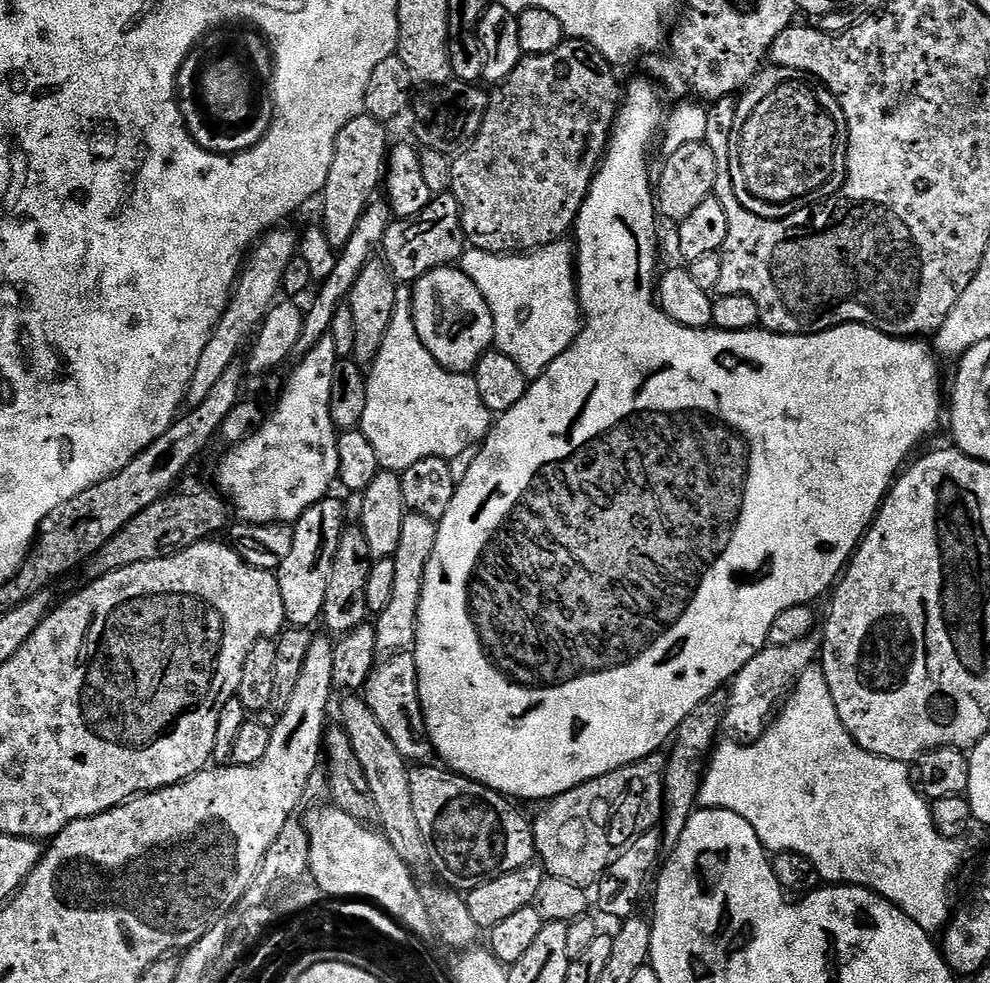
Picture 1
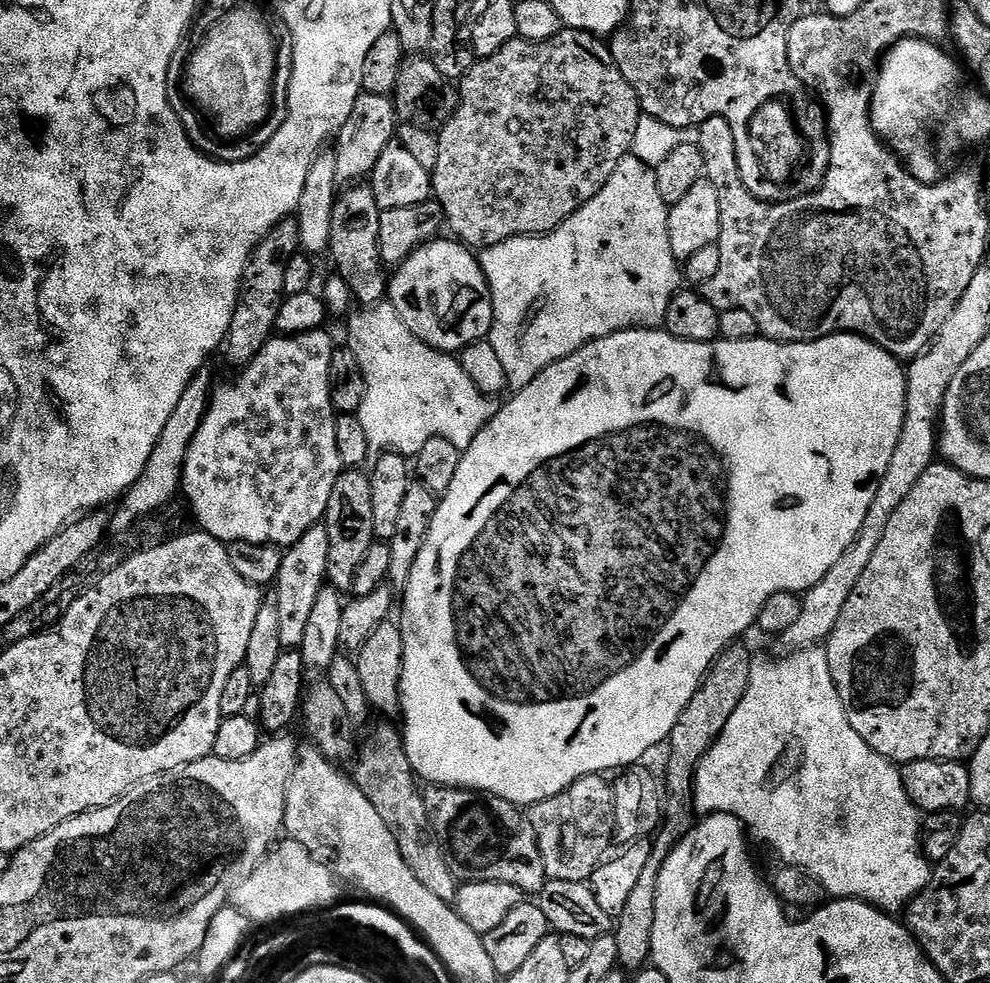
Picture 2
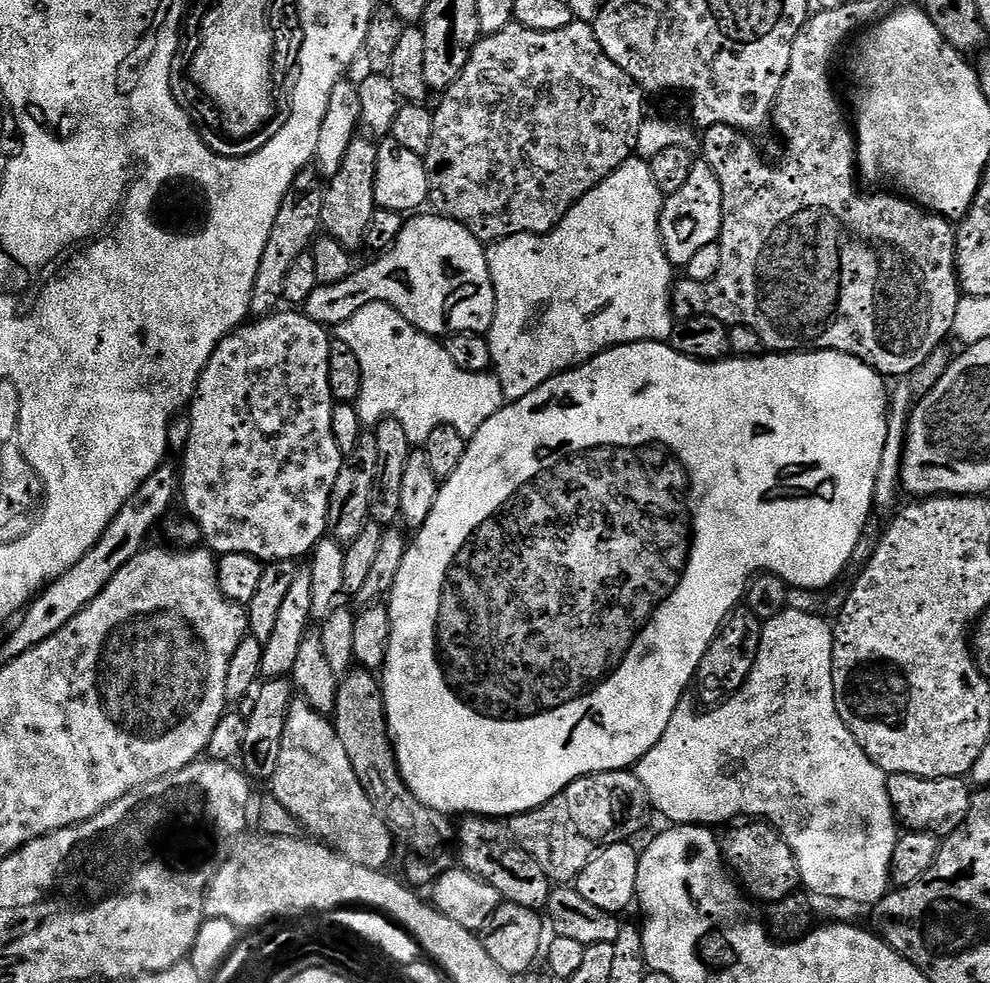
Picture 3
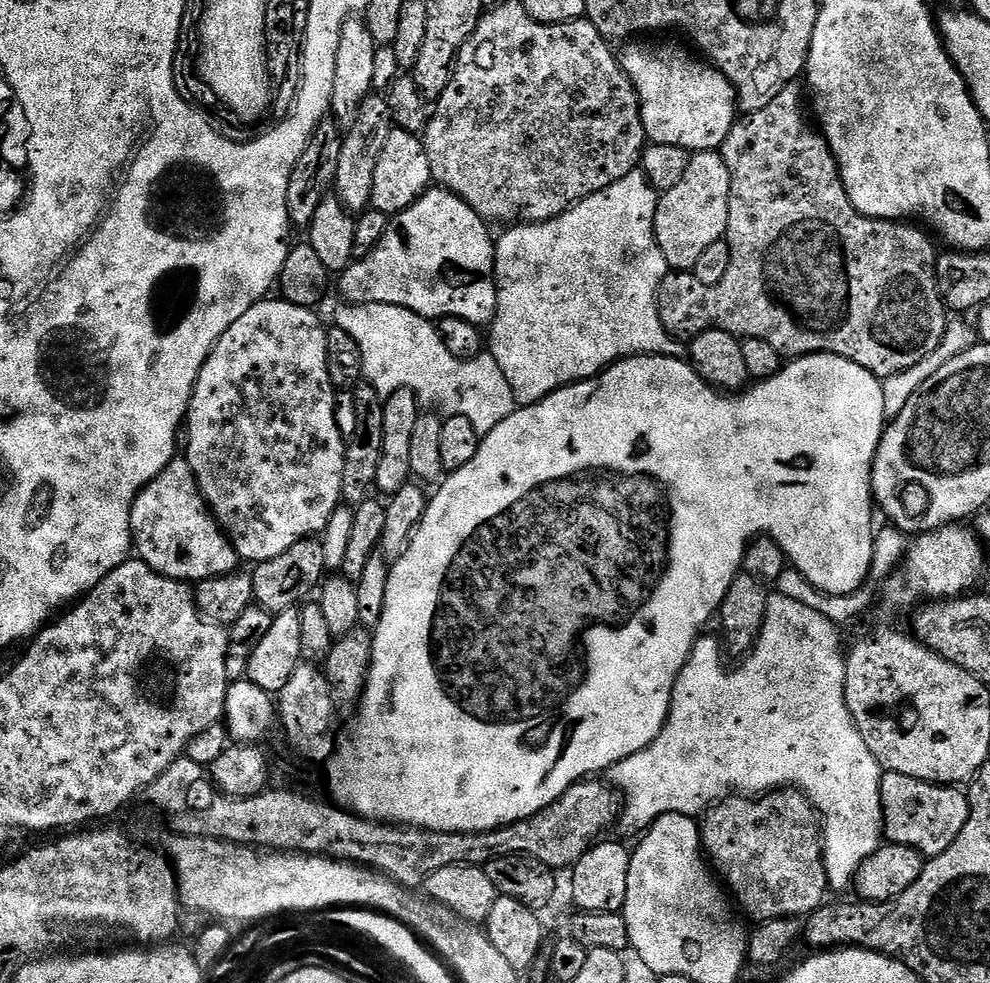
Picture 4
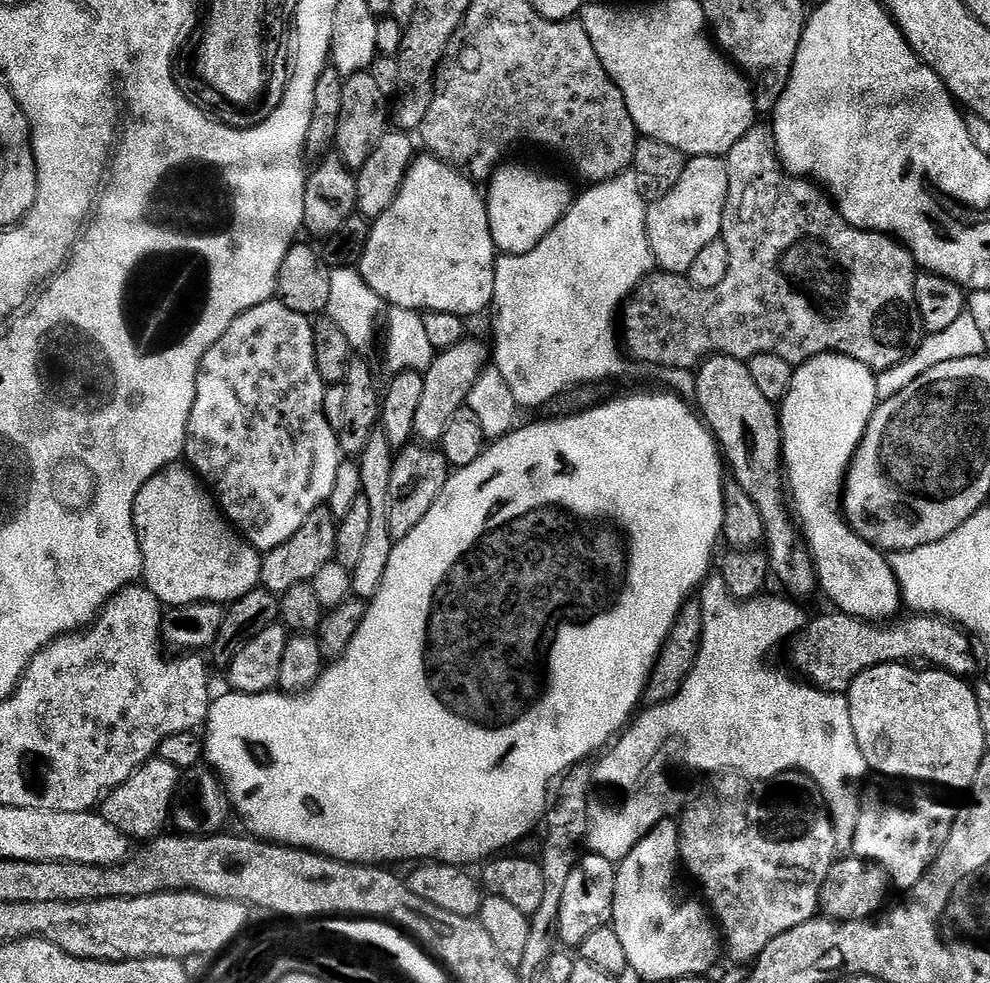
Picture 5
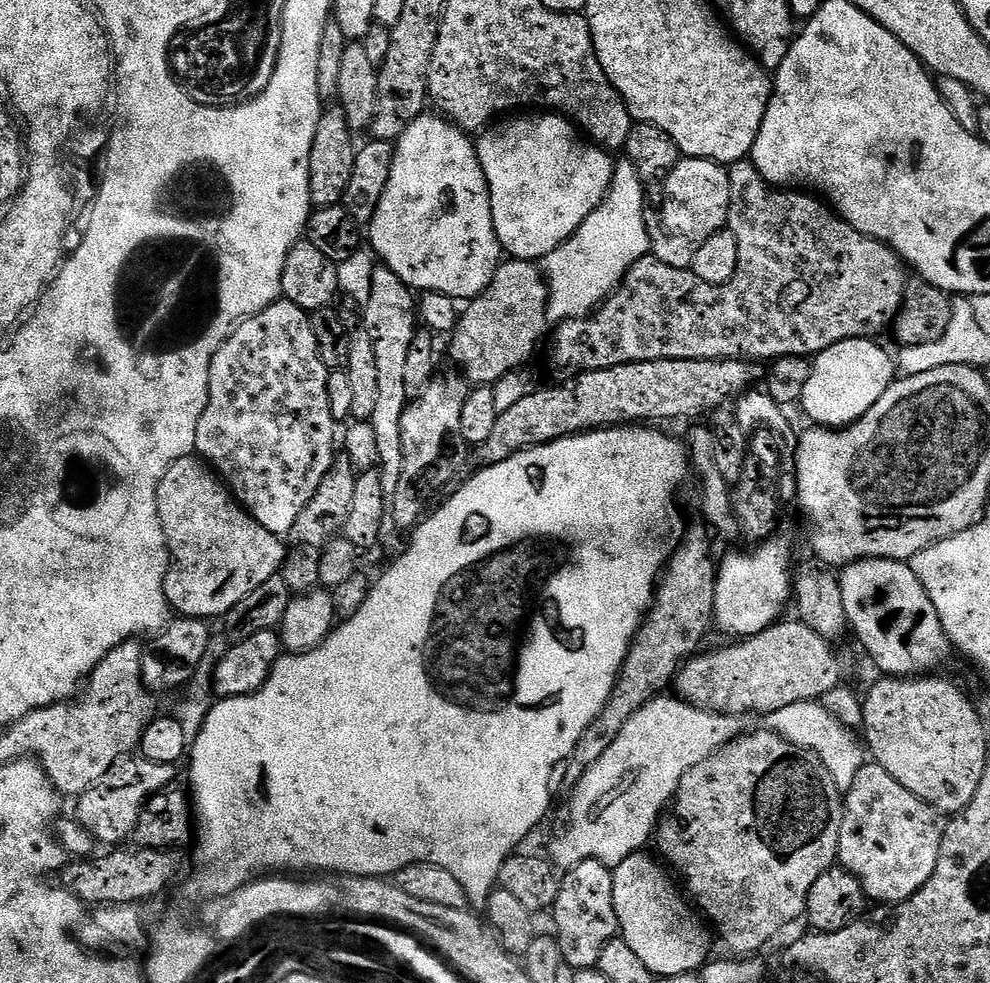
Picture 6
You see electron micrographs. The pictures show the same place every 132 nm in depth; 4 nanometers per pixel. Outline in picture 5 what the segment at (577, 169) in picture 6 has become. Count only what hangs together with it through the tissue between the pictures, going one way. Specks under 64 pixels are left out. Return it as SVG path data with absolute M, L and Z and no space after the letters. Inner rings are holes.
M511 162L496 169L487 188L490 234L504 256L521 256L534 250L534 246L538 246L538 242L542 242L542 238L546 238L546 234L558 226L574 199L574 191L566 181L547 176L536 168Z

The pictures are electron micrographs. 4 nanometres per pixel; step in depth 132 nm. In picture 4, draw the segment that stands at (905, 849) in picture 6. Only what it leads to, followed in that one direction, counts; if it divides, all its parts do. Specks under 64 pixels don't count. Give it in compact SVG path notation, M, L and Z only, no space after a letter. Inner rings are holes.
M897 772L880 777L882 832L893 845L913 848L925 858L941 856L958 838L968 820L968 797L959 787L928 784Z

